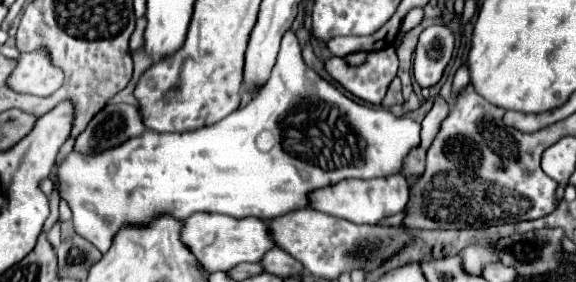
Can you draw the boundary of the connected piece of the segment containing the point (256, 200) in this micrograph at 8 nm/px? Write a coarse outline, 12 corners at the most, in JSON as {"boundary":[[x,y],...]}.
{"boundary":[[286,31],[258,97],[192,133],[70,151],[56,189],[124,225],[262,221],[398,173],[420,123],[358,105]]}

